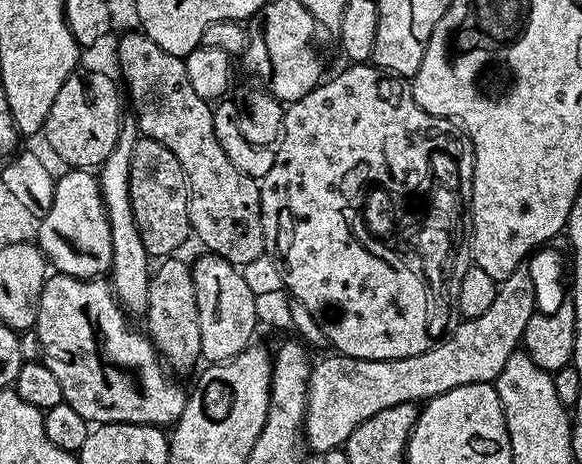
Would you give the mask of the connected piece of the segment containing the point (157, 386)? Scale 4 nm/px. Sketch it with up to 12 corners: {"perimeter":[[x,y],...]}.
{"perimeter":[[45,276],[34,334],[96,425],[175,426],[186,389],[107,280]]}

